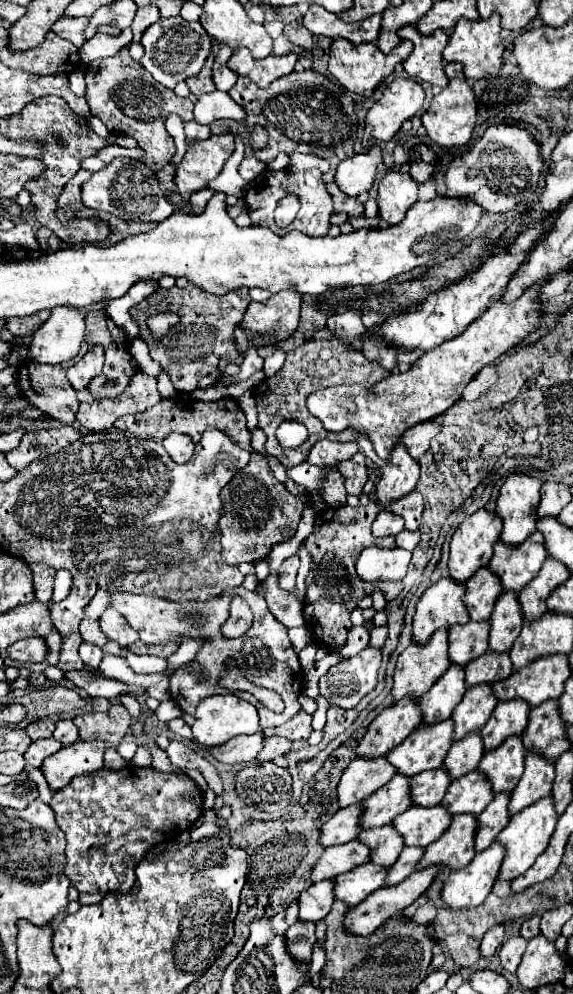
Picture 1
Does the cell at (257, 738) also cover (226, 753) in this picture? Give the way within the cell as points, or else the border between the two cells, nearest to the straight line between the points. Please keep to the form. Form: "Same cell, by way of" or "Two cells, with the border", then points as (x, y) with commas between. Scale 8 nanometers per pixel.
Same cell, by way of (242, 746)

